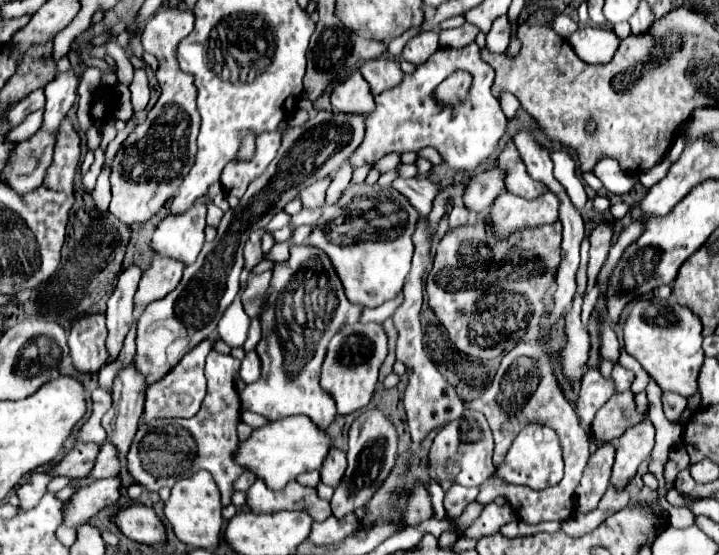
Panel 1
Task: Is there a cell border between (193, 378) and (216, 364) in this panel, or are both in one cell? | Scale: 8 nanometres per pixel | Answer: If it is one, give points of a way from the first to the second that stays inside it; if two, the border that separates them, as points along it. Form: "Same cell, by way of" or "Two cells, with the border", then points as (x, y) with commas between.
Two cells, with the border (157, 419), (187, 419), (192, 418), (199, 412), (202, 401), (206, 396), (206, 378), (204, 375), (206, 359), (208, 353), (214, 350)

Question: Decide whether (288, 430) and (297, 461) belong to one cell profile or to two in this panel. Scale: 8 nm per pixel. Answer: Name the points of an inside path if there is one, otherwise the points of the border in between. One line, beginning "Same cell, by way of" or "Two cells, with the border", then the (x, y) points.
Same cell, by way of (286, 446)

